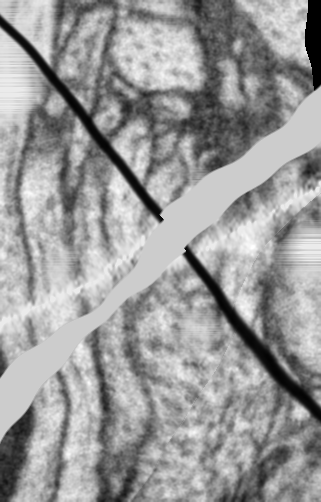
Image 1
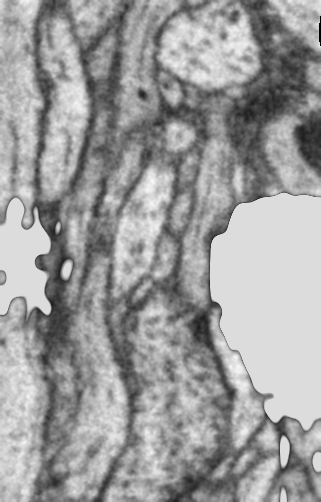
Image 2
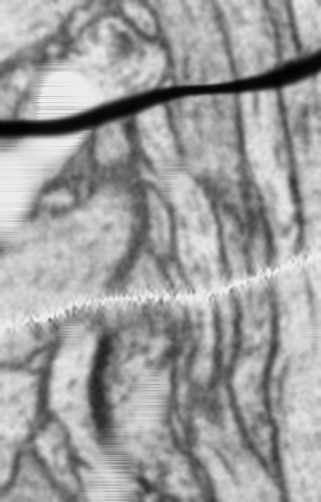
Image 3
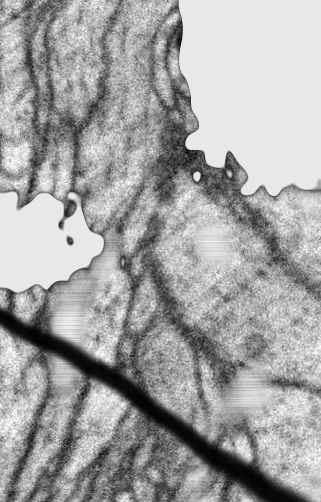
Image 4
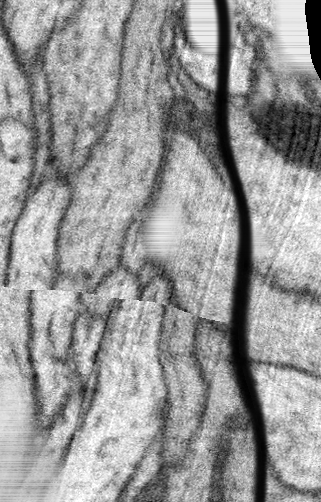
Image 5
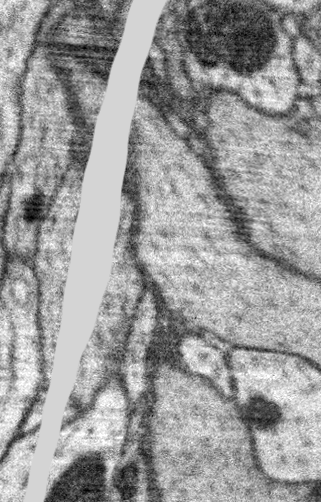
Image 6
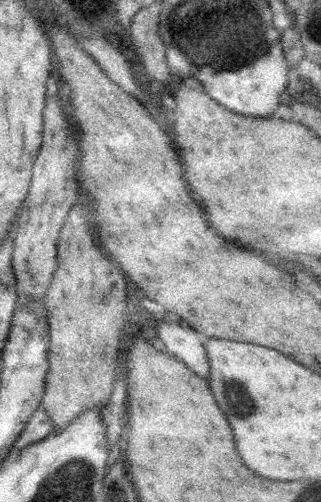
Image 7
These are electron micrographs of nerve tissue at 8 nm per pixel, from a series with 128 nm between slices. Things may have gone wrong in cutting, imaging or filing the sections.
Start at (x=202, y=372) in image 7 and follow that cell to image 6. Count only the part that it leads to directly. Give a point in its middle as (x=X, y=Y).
(x=197, y=356)

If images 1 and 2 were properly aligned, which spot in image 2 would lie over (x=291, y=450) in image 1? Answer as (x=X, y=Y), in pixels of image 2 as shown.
(x=263, y=467)

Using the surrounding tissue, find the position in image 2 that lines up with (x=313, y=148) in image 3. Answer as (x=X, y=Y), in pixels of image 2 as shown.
(x=13, y=165)

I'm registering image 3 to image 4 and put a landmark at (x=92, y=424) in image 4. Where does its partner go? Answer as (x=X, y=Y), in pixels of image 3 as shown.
(x=226, y=433)

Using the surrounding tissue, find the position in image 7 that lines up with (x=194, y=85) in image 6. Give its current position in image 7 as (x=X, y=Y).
(x=178, y=80)

